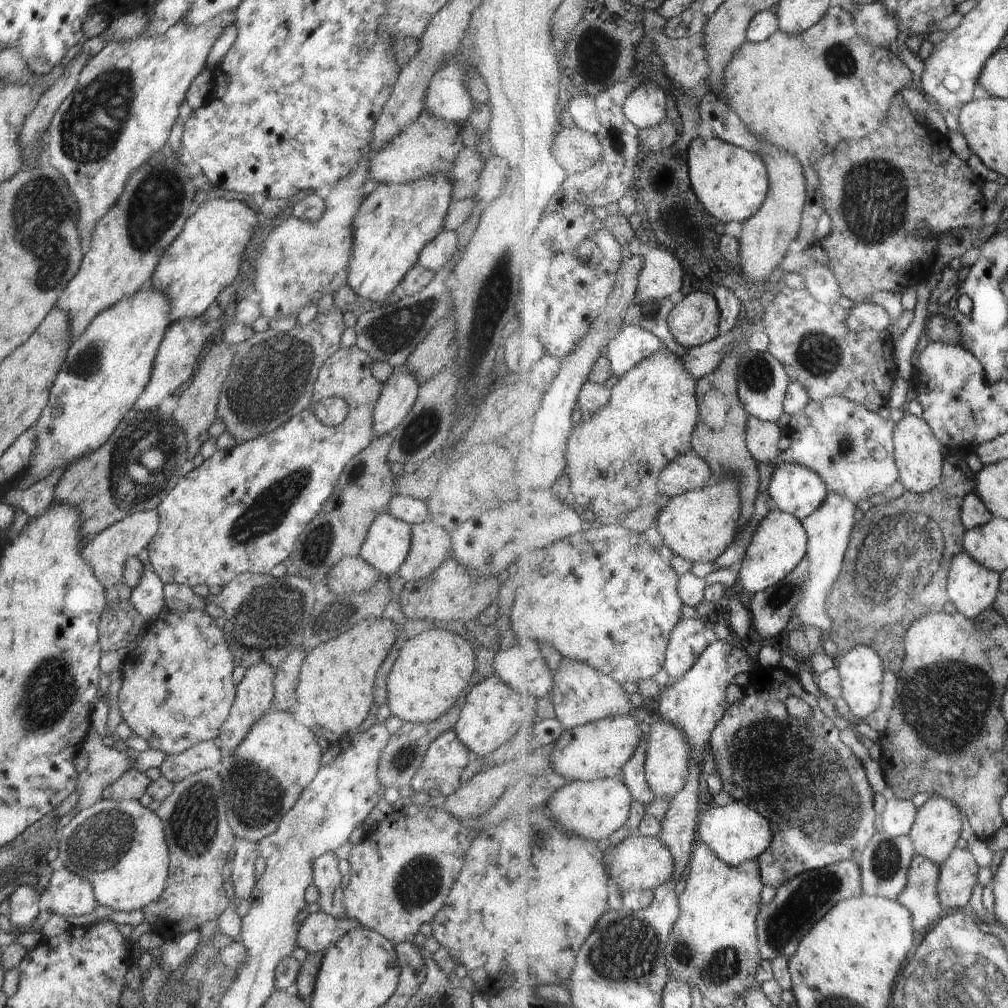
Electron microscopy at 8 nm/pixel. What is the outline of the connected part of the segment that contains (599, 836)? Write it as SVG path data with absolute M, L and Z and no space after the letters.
M614 777L595 781L571 781L555 795L548 797L546 801L551 801L549 805L554 816L558 817L558 822L566 830L580 834L588 840L598 840L605 845L614 832L618 832L629 822L634 797L624 779Z

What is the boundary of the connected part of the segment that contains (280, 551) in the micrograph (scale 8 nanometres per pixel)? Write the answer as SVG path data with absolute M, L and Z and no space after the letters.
M356 346L340 348L318 372L312 405L327 398L342 398L348 406L348 414L342 424L326 426L316 418L311 408L307 408L268 434L237 443L233 448L216 450L199 468L195 467L186 476L179 477L176 486L157 507L159 525L147 547L152 570L166 587L171 583L182 583L189 587L206 584L223 588L235 576L246 572L268 574L290 556L300 532L322 512L326 500L332 496L346 464L373 438L373 410L382 383L372 374L372 362L370 356Z

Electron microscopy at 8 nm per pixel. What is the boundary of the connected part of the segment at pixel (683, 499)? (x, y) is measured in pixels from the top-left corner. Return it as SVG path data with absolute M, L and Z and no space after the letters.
M711 483L702 490L671 499L656 525L657 531L675 556L690 562L714 562L734 544L742 529L741 487Z

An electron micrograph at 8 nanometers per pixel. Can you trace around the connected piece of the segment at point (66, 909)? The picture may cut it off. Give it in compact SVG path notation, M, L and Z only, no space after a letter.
M66 868L51 873L47 888L52 896L49 910L54 915L92 916L98 906L92 884Z

